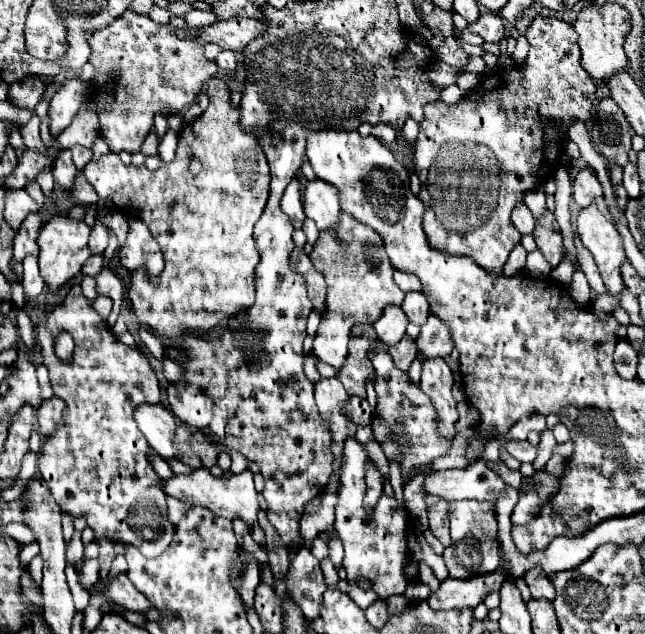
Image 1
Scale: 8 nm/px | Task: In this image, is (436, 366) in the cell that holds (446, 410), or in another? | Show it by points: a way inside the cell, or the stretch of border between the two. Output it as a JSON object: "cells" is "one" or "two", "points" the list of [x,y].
{"cells":"one","points":[[441,401],[437,388]]}

